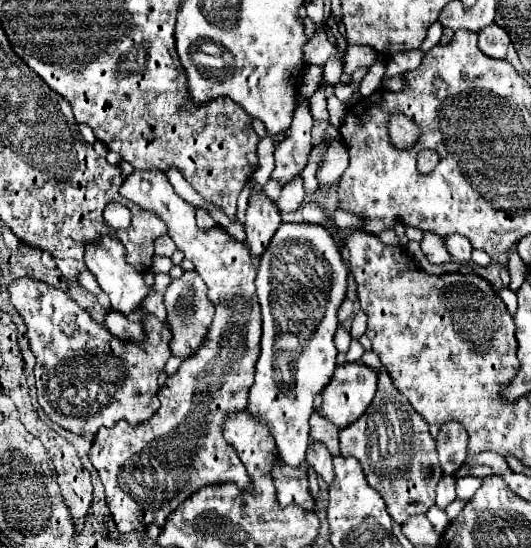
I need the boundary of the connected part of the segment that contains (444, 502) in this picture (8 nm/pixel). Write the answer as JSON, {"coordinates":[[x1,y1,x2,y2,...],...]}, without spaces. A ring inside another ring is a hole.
{"coordinates":[[445,475,441,481,439,481,439,487,437,487,437,507,441,509,441,511,445,511,447,509,447,505,451,503,451,501,455,501,455,479,453,477,449,477,449,475]]}

